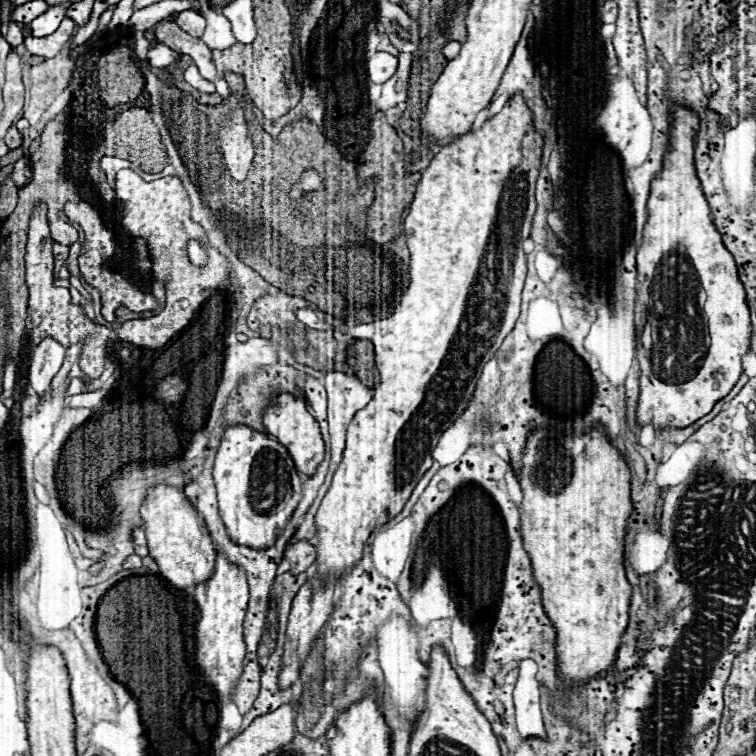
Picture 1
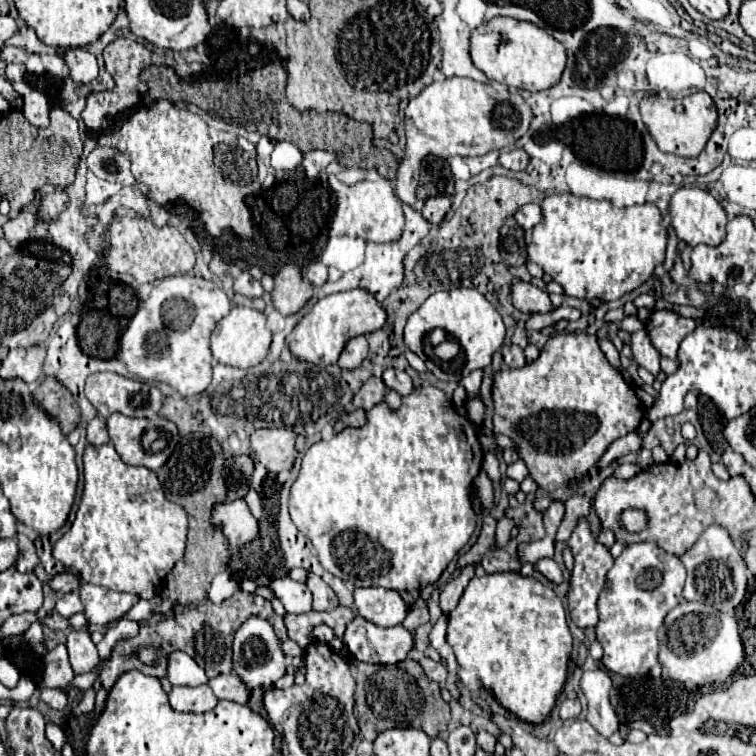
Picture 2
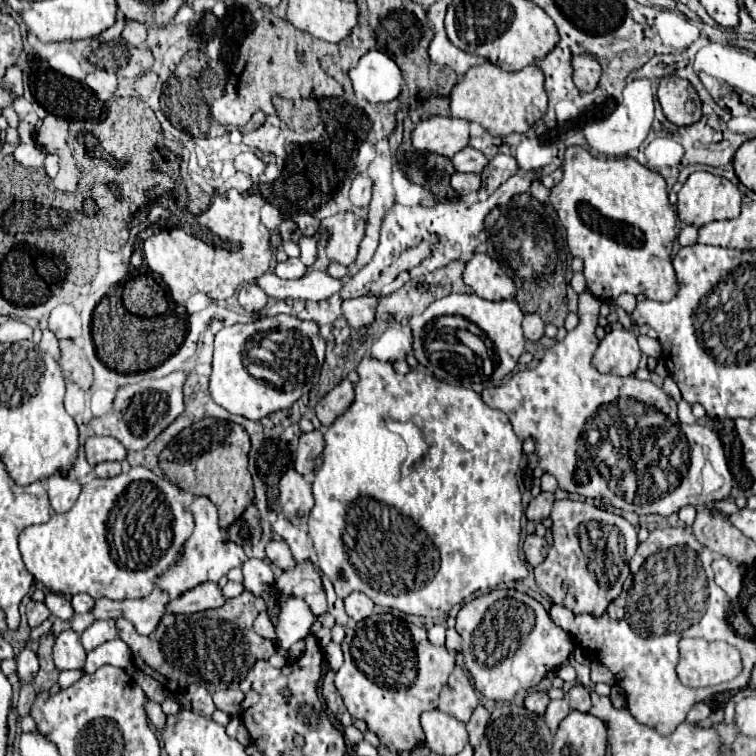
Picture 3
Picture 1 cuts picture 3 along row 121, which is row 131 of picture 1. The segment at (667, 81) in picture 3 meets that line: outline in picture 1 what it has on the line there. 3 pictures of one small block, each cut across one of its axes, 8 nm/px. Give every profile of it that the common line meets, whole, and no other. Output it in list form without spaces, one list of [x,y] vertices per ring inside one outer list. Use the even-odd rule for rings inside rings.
[[[674,104],[670,108],[670,140],[668,140],[668,152],[664,154],[664,166],[662,170],[654,176],[652,184],[650,184],[650,198],[648,198],[648,220],[644,224],[644,230],[642,230],[642,244],[638,248],[638,280],[640,280],[640,286],[648,286],[648,324],[652,328],[650,332],[650,338],[652,338],[652,352],[648,354],[648,362],[646,364],[640,364],[642,368],[642,376],[640,376],[640,400],[638,400],[638,424],[644,426],[644,424],[652,424],[656,430],[662,430],[662,428],[668,428],[668,426],[674,426],[674,428],[686,428],[690,424],[694,424],[698,418],[706,416],[714,404],[724,398],[732,388],[734,384],[738,382],[740,374],[742,374],[742,356],[746,354],[748,346],[750,346],[750,336],[752,336],[752,326],[750,326],[750,310],[748,310],[748,304],[746,304],[746,294],[744,294],[744,288],[742,288],[742,282],[738,280],[738,272],[736,272],[736,264],[734,264],[734,258],[732,254],[724,248],[722,244],[722,236],[720,232],[716,230],[712,218],[710,218],[710,208],[708,208],[708,202],[702,194],[702,186],[700,186],[700,180],[696,178],[696,170],[694,170],[694,148],[696,148],[696,132],[698,132],[698,124],[700,124],[700,118],[698,118],[698,112],[692,110],[690,106],[682,106],[682,104]],[[678,244],[682,244],[686,248],[686,254],[684,256],[672,256],[670,252],[678,248]]]

